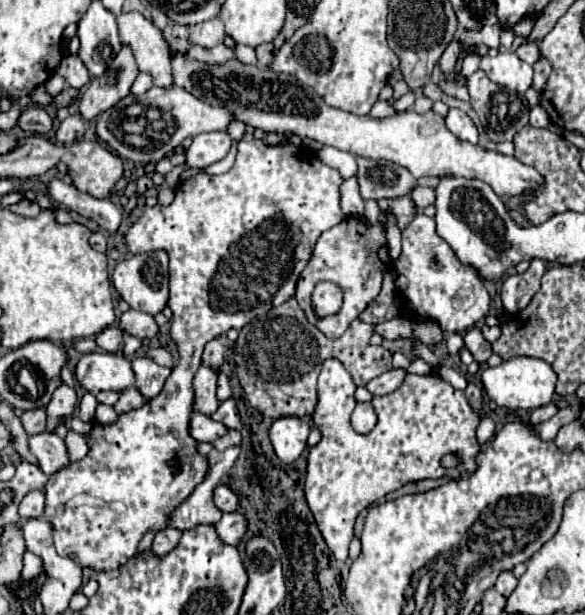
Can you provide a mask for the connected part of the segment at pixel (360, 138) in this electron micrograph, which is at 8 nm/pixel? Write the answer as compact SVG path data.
M177 54L173 58L173 76L177 86L185 88L189 94L207 104L221 104L229 108L229 112L233 112L233 116L247 126L313 138L353 156L389 160L407 168L413 178L477 178L487 182L497 196L523 196L525 192L533 192L543 186L543 176L535 168L521 164L517 158L455 138L455 134L447 130L445 120L433 110L427 114L395 112L383 120L355 116L351 112L327 106L321 96L313 92L313 88L301 84L295 76L283 72L277 74L271 68L259 68L255 64L243 64L237 58L229 60L229 64L217 64L217 68L213 68L209 64L201 64L199 60L189 60L189 54Z

